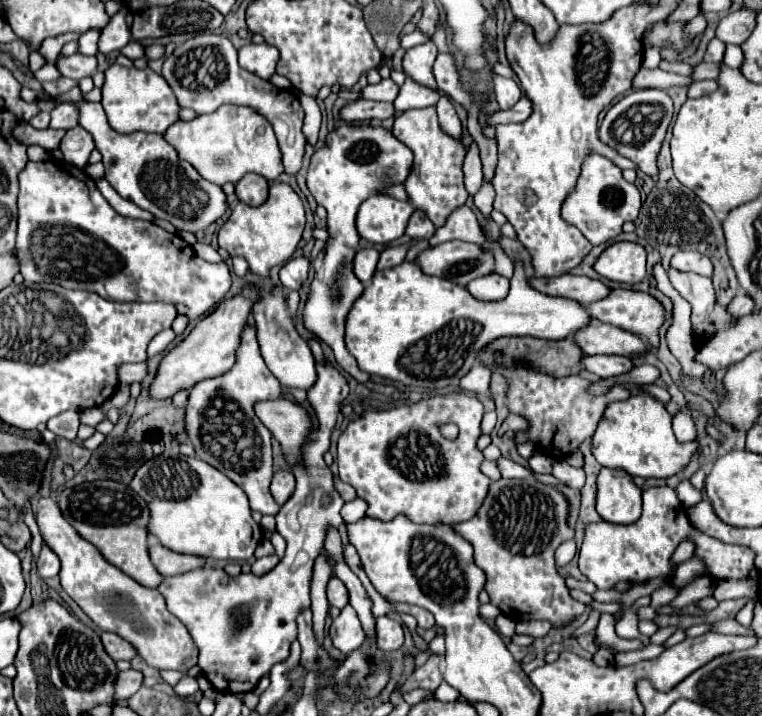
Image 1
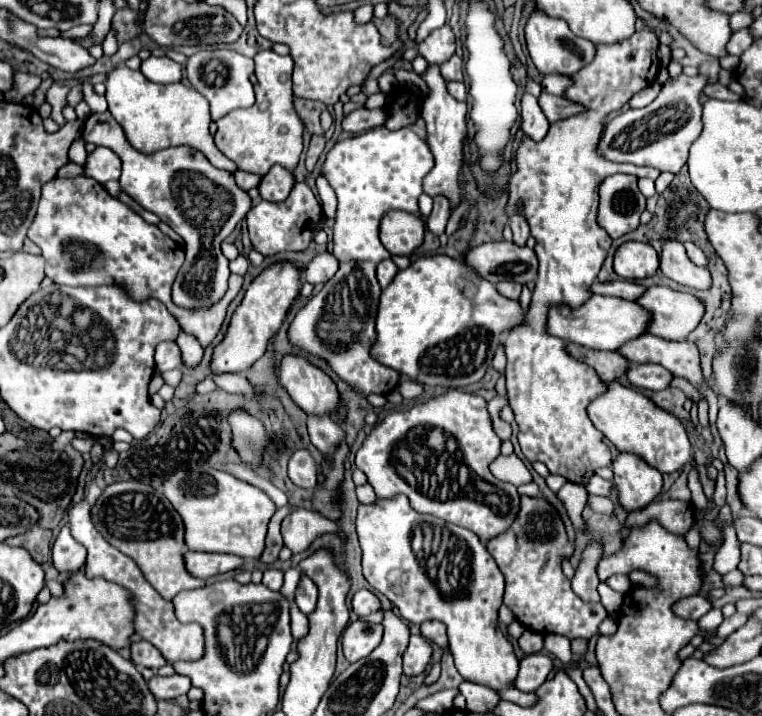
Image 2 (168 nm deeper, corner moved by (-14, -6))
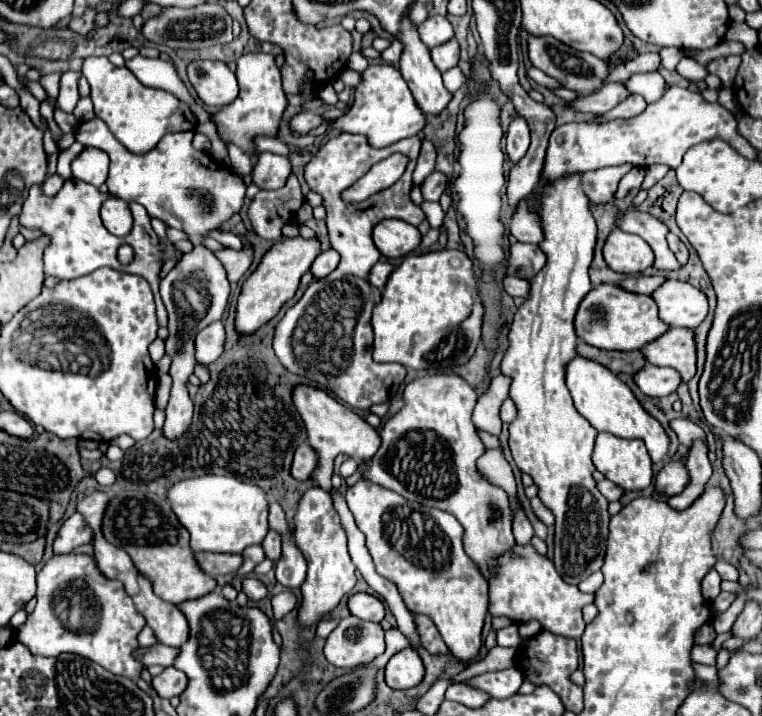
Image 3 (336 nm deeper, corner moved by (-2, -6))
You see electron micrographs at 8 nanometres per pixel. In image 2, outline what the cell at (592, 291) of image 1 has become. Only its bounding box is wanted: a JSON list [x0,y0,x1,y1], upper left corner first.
[589,279,645,301]

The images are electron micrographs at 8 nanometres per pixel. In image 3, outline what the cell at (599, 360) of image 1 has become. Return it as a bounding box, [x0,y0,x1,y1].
[635,365,683,397]

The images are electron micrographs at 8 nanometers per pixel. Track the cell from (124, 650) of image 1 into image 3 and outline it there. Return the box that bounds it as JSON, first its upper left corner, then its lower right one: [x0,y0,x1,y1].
[137,645,179,667]

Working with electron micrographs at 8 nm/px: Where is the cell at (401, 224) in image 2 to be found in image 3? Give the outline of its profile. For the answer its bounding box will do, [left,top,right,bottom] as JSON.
[373,219,421,259]

